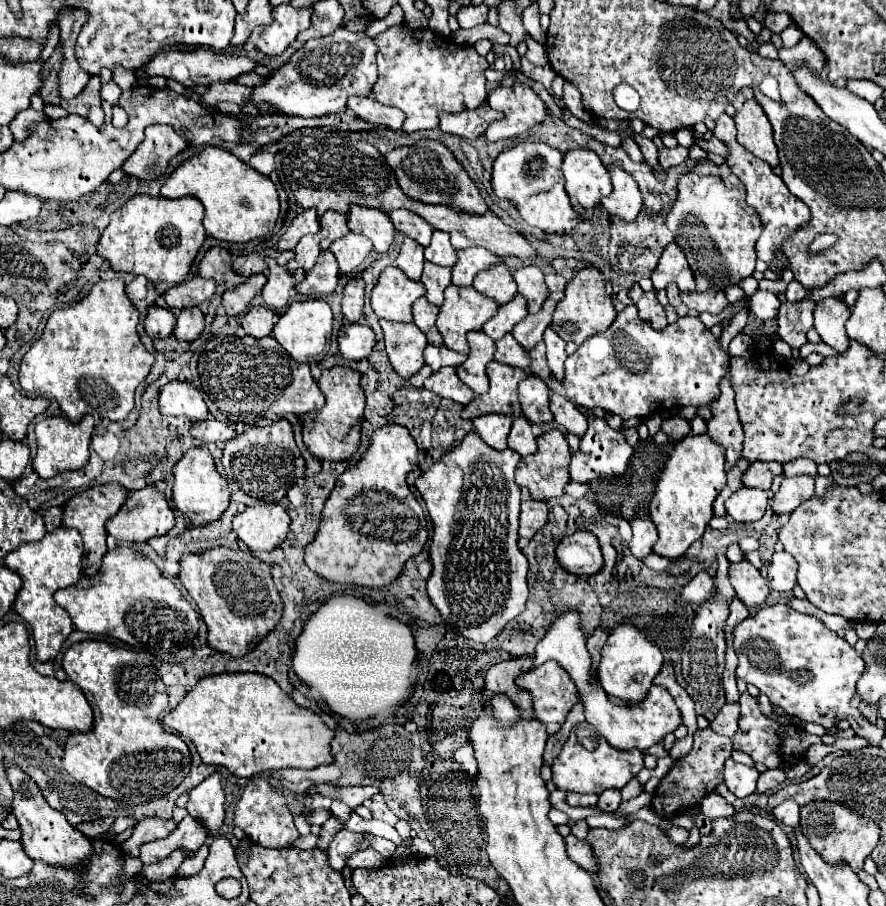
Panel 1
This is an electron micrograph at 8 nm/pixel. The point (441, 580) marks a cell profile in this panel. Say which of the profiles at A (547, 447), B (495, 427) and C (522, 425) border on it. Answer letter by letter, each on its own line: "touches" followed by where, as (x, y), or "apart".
A: touches (514, 473)
B: touches (487, 443)
C: touches (515, 451)

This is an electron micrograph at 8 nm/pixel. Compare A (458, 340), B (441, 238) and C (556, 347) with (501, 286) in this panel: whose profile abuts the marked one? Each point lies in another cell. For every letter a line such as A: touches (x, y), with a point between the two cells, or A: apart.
A: touches (485, 296)
B: apart
C: apart

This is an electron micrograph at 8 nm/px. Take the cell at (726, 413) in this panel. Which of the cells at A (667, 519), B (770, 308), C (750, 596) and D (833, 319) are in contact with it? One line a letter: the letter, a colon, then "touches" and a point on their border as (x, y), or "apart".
A: touches (720, 445)
B: apart
C: apart
D: apart

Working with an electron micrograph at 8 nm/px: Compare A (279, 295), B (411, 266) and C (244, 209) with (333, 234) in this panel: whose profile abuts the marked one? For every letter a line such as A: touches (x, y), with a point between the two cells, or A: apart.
A: apart
B: apart
C: apart

